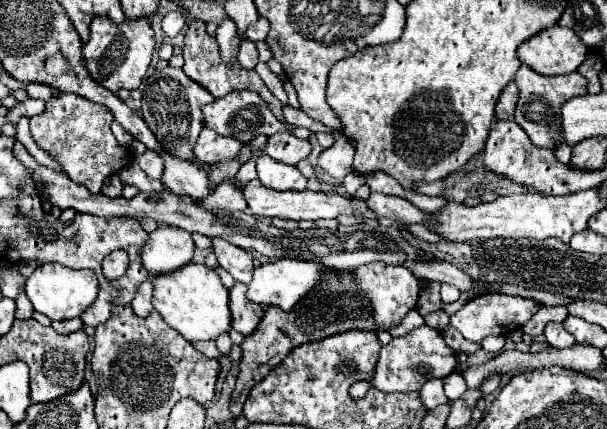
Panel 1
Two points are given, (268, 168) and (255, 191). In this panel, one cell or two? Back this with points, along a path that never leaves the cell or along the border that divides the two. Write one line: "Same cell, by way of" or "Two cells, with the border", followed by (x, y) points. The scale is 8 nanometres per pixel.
Two cells, with the border (257, 178), (266, 187), (277, 189), (280, 191), (305, 191), (307, 189)

